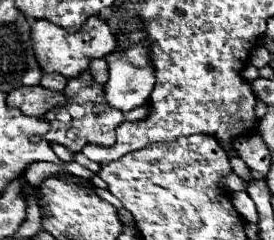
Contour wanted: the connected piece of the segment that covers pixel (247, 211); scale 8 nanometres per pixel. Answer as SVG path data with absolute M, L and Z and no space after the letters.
M235 192L235 194L231 194L231 202L235 204L235 210L237 210L247 222L257 222L255 202L249 198L247 192Z

